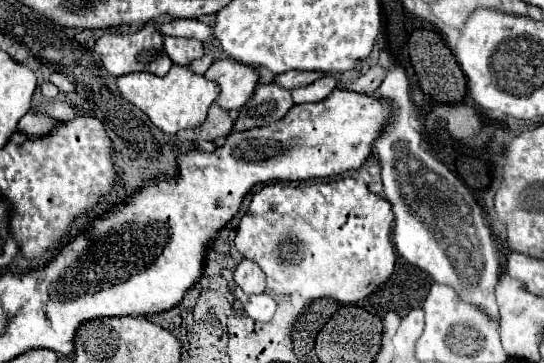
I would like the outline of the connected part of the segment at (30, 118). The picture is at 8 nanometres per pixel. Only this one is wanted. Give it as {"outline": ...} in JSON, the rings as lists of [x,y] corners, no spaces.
{"outline":[[[30,110],[20,119],[17,128],[32,138],[40,138],[46,135],[56,122],[55,119],[45,114],[38,114]]]}

